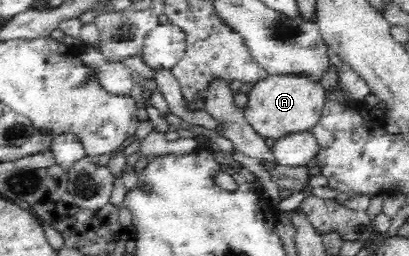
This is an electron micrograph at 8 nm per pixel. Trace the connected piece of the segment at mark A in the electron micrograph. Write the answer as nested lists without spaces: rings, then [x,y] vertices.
[[[268,73],[256,80],[248,93],[249,102],[245,108],[245,120],[264,139],[279,140],[292,132],[311,131],[319,120],[325,100],[325,88],[313,75],[303,73]]]

